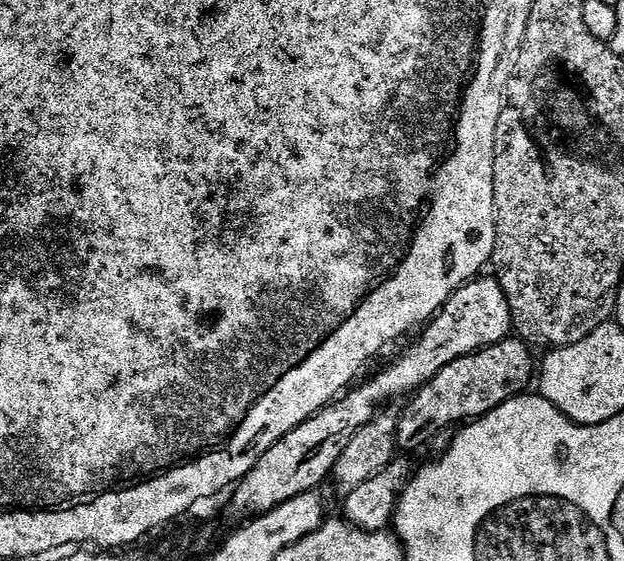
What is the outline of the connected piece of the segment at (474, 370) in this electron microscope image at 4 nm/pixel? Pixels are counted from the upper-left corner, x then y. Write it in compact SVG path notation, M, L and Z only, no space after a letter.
M508 336L484 350L474 350L469 356L461 356L461 360L453 360L453 364L445 364L445 368L441 368L433 380L415 391L406 403L408 406L402 407L397 428L399 450L415 450L433 441L442 430L483 418L511 398L518 398L530 387L527 386L530 382L532 385L537 374L537 362L531 359L531 354L532 347L526 342Z

